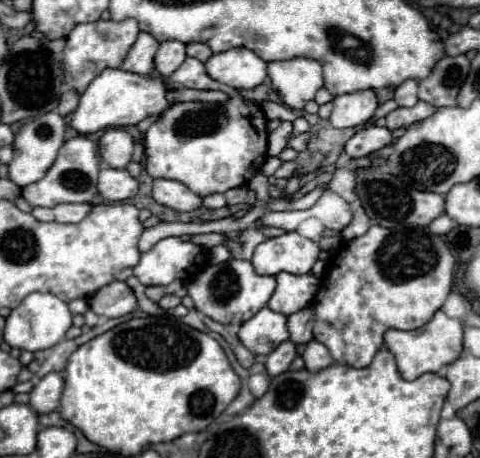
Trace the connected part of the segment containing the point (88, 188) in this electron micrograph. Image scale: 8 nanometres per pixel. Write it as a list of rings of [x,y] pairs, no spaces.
[[[74,136],[58,152],[56,162],[46,172],[46,176],[30,186],[22,188],[22,196],[30,206],[46,206],[52,208],[56,204],[96,204],[98,202],[98,146],[86,136]]]

